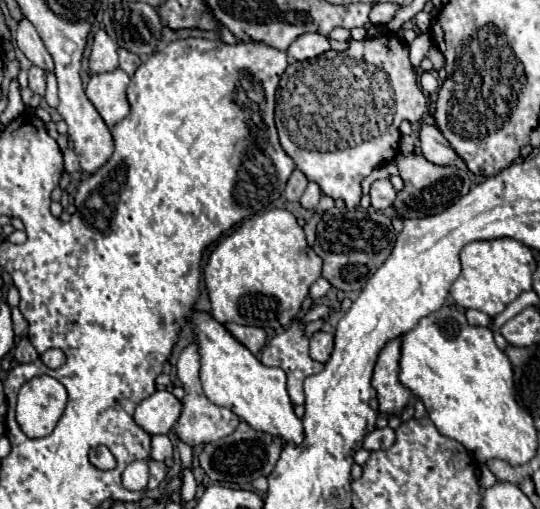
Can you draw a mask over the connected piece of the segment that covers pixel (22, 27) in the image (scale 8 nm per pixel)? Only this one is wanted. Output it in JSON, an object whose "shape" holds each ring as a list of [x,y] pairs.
{"shape":[[[22,17],[18,21],[18,31],[16,31],[16,41],[18,41],[18,49],[40,69],[48,69],[54,71],[54,61],[48,53],[48,49],[44,47],[38,31],[34,29],[34,25]]]}

